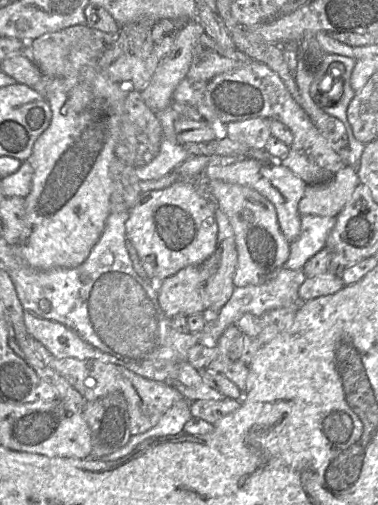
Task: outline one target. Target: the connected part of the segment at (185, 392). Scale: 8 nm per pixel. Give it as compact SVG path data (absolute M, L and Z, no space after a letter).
M189 362L181 366L171 385L189 402L225 398L221 393L208 386L203 381L201 372L193 368Z

